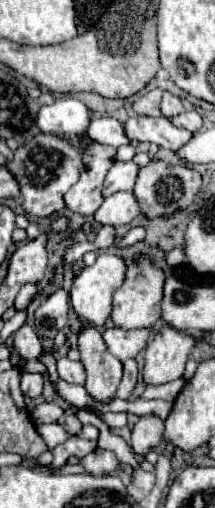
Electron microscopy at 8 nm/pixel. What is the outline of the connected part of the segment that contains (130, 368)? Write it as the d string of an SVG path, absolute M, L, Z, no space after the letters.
M126 359L126 361L124 361L124 377L122 377L122 383L120 383L120 387L118 387L116 397L128 399L128 397L132 395L132 391L134 391L136 379L138 379L138 367L136 367L136 361L134 361L134 359Z

